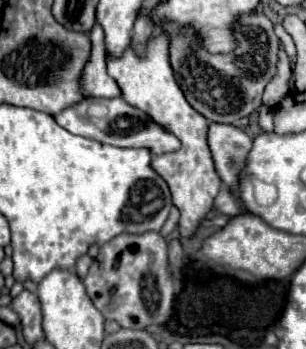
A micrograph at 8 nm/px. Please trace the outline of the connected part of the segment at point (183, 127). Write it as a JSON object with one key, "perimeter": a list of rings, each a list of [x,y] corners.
{"perimeter":[[[166,33],[152,37],[148,41],[146,57],[140,59],[132,49],[126,49],[122,57],[108,61],[108,75],[114,77],[122,91],[122,99],[132,107],[148,113],[156,125],[164,125],[168,133],[176,133],[176,139],[182,143],[176,153],[164,153],[152,157],[152,169],[168,183],[172,193],[172,203],[180,211],[180,235],[194,237],[198,225],[206,219],[208,211],[214,207],[214,199],[220,191],[220,177],[214,171],[212,155],[208,149],[208,121],[190,107],[184,93],[180,91],[172,67],[168,61],[168,37]]]}

